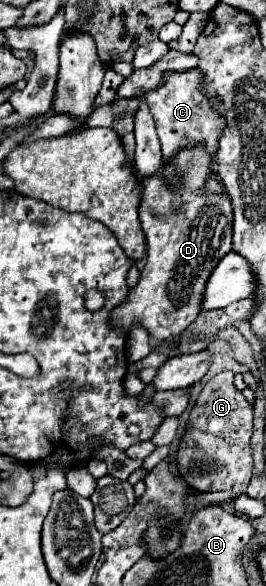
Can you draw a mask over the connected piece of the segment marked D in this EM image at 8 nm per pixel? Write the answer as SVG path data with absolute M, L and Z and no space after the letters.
M194 144L192 148L180 148L172 160L164 160L162 170L158 174L144 178L142 200L140 200L140 222L148 244L146 266L140 274L138 286L128 292L128 300L116 306L116 310L112 310L112 324L116 328L124 328L128 332L132 324L142 320L142 326L148 328L154 338L168 340L184 332L188 324L194 322L196 316L200 314L208 276L212 274L220 258L232 250L230 198L228 194L208 194L204 190L206 180L212 172L210 164L212 164L212 154L202 144Z

